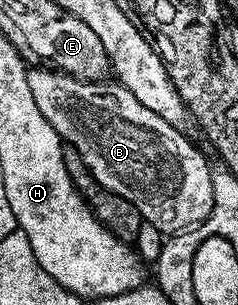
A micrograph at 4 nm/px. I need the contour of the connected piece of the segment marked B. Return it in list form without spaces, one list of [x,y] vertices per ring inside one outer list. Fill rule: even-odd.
[[[43,69],[47,71],[28,70],[27,80],[29,87],[33,89],[34,100],[37,101],[37,107],[41,109],[41,113],[51,125],[53,129],[57,129],[57,133],[63,138],[67,147],[77,149],[77,153],[85,161],[85,165],[91,171],[91,176],[95,178],[95,182],[99,186],[117,193],[121,197],[125,197],[135,206],[141,213],[144,224],[156,227],[159,231],[167,231],[166,233],[178,233],[188,230],[198,224],[204,223],[209,217],[209,213],[215,204],[215,194],[213,193],[213,181],[211,180],[212,164],[207,163],[207,159],[187,140],[188,136],[184,132],[179,131],[173,125],[169,125],[169,121],[165,121],[157,113],[153,113],[153,109],[145,109],[145,105],[141,105],[141,101],[137,101],[137,97],[133,97],[133,93],[129,93],[129,89],[118,81],[92,81],[89,79],[75,79],[72,75],[65,75],[61,71],[54,69]]]

